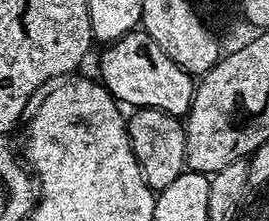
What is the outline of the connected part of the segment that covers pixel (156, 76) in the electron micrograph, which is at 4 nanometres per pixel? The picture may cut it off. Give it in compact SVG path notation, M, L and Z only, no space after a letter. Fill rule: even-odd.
M124 28L106 42L95 54L93 73L116 102L131 106L160 106L162 110L172 112L182 111L189 93L188 75L172 64L138 28Z

